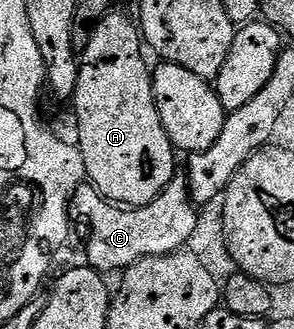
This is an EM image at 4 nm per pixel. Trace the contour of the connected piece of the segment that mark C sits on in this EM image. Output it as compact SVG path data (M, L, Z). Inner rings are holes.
M175 173L166 188L146 207L123 207L111 203L89 181L83 181L77 187L70 205L73 214L77 218L79 215L90 230L86 239L85 262L99 273L122 273L141 259L173 255L175 251L183 250L200 222L199 208L190 195L187 176L182 173Z

